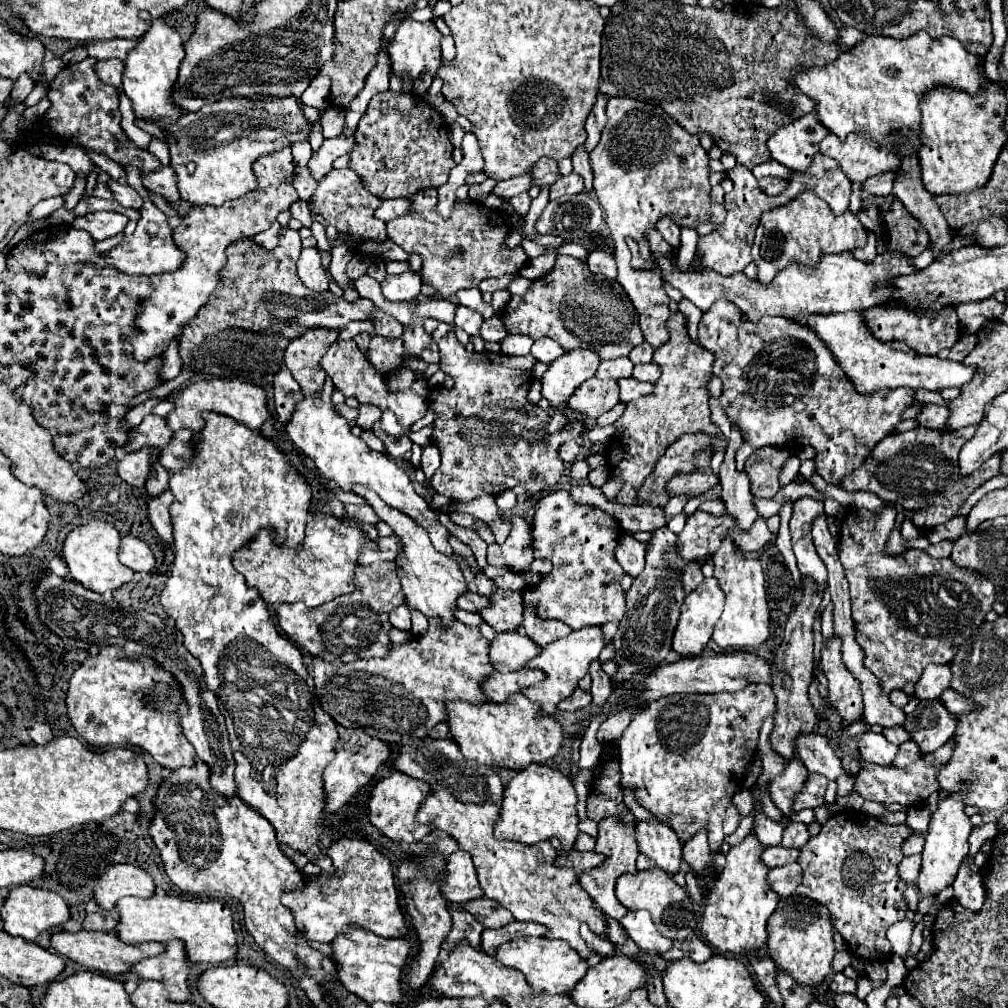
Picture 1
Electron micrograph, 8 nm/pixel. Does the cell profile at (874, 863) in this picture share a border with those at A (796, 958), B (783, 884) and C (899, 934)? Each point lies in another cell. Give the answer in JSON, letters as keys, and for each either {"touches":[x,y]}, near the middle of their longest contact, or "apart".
{"A":{"touches":[819,904]},"B":{"touches":[802,875]},"C":{"touches":[888,938]}}

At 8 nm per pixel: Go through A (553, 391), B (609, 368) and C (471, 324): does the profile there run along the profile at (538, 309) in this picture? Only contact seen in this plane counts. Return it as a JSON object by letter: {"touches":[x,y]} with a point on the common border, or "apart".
{"A":{"touches":[585,348]},"B":{"touches":[614,359]},"C":"apart"}

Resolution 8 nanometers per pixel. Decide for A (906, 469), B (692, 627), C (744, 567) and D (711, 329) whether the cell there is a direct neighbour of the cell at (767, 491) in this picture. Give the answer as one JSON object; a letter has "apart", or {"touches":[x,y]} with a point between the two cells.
{"A":"apart","B":"apart","C":"apart","D":{"touches":[765,446]}}

